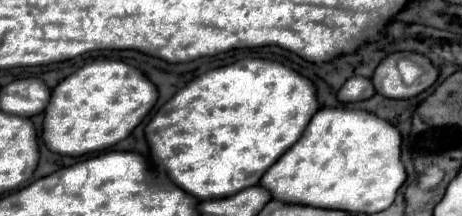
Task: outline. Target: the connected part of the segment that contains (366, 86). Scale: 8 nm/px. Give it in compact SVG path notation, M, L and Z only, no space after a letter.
M352 76L350 80L346 80L346 84L338 90L338 98L342 102L354 102L354 100L366 100L370 96L374 96L374 84L370 78L364 76Z

